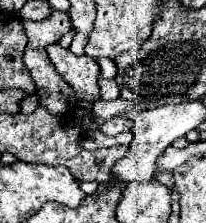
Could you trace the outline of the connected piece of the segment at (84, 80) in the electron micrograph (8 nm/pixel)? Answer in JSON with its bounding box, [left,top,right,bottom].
[46,44,100,103]

